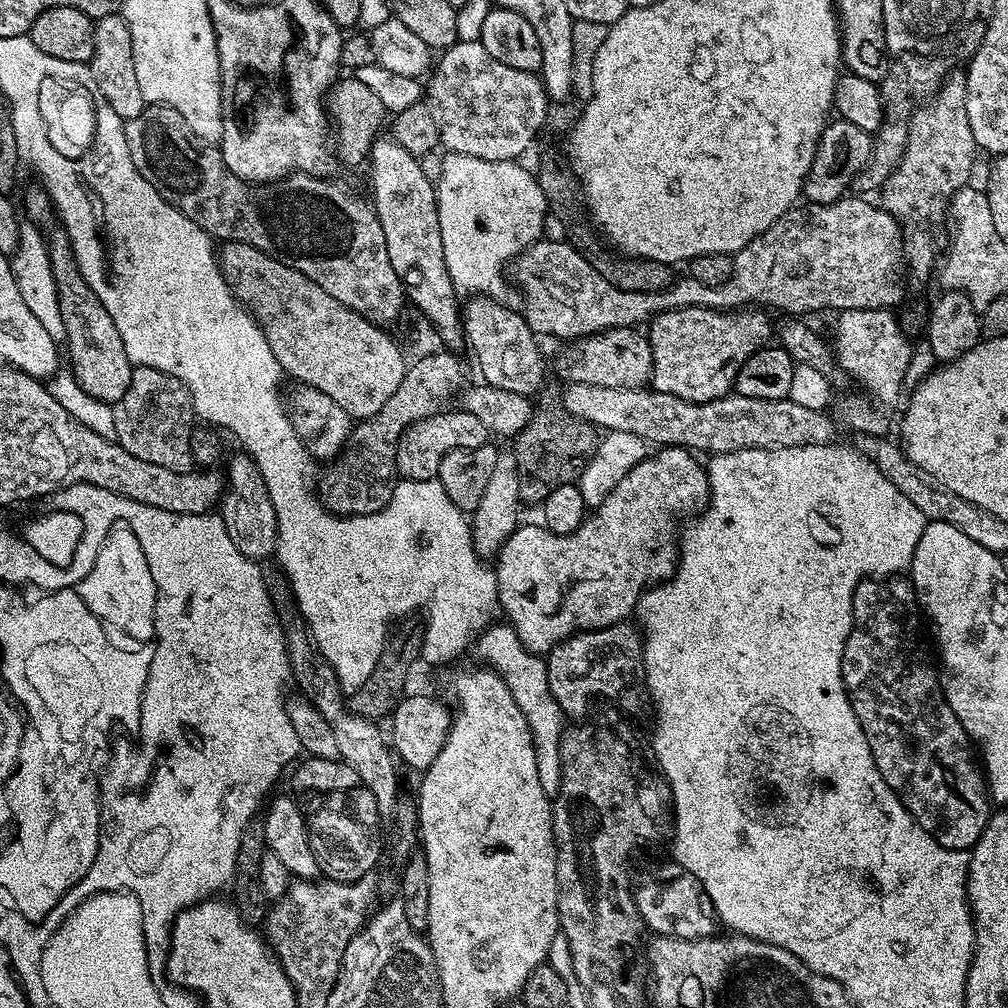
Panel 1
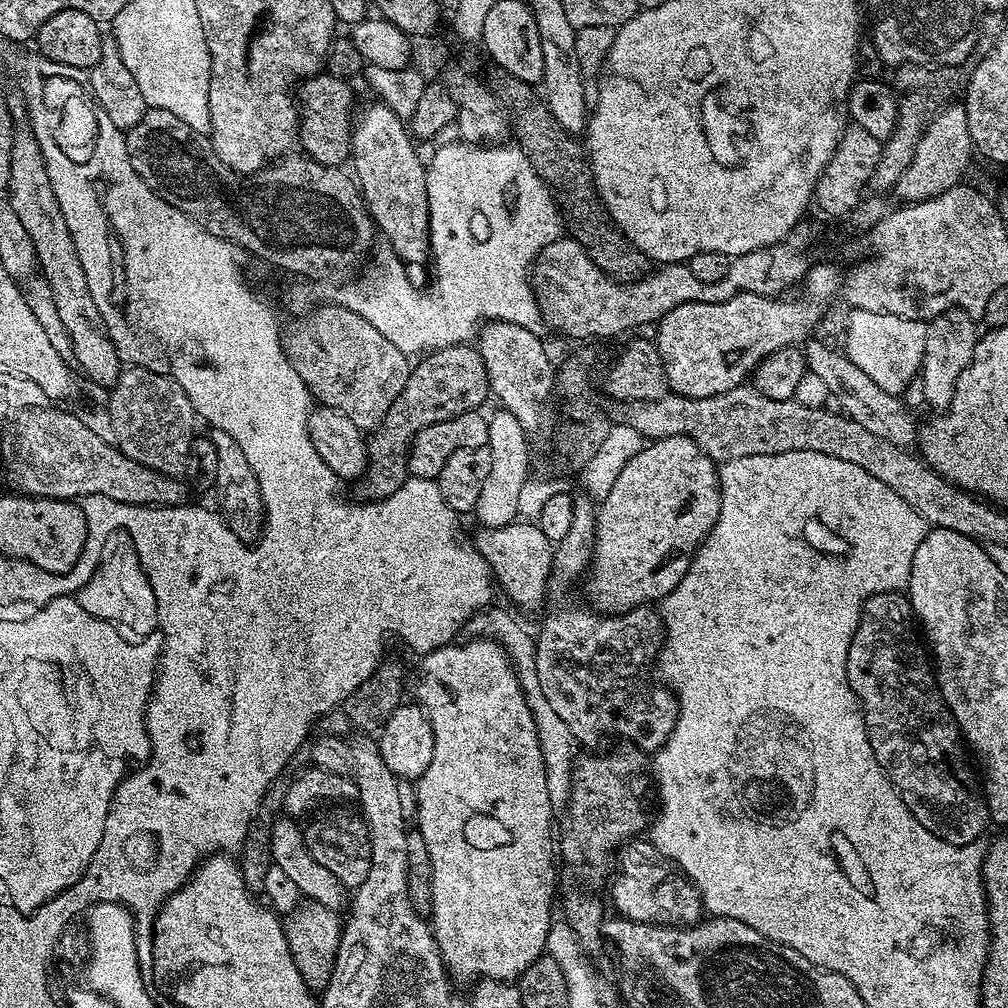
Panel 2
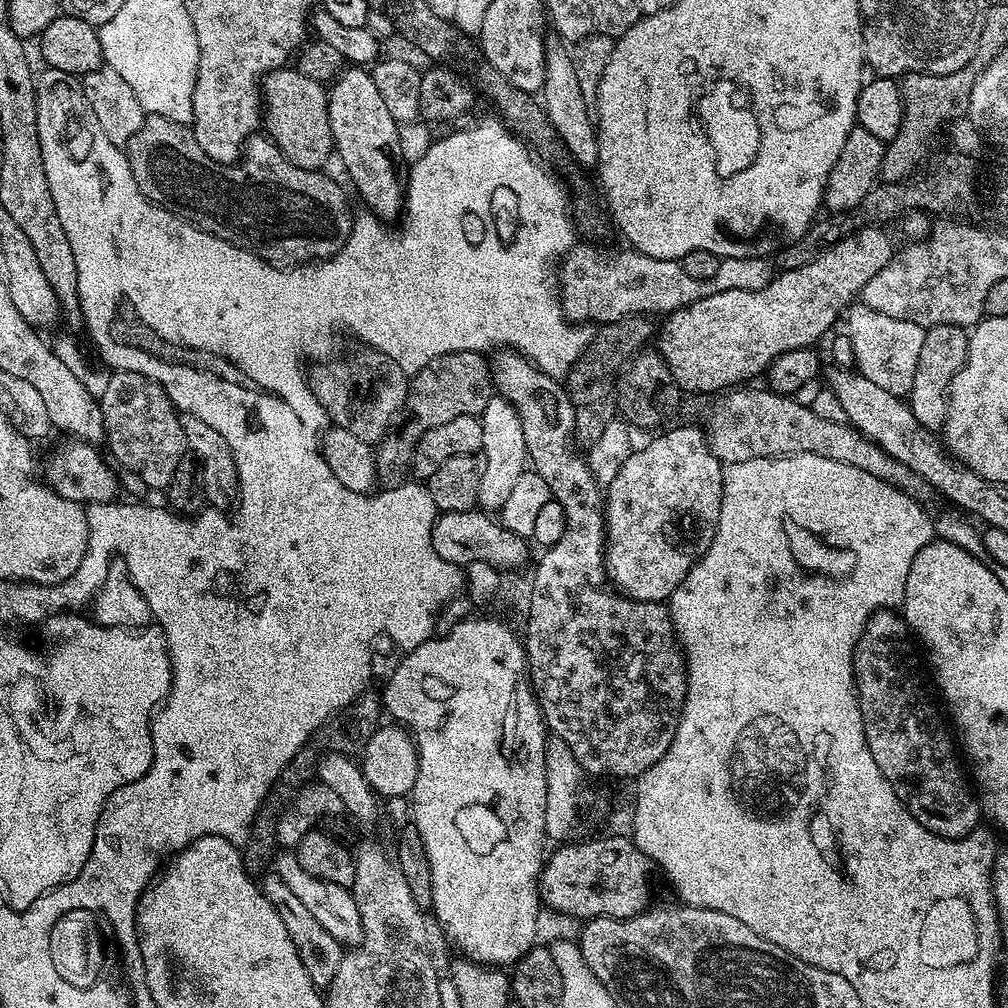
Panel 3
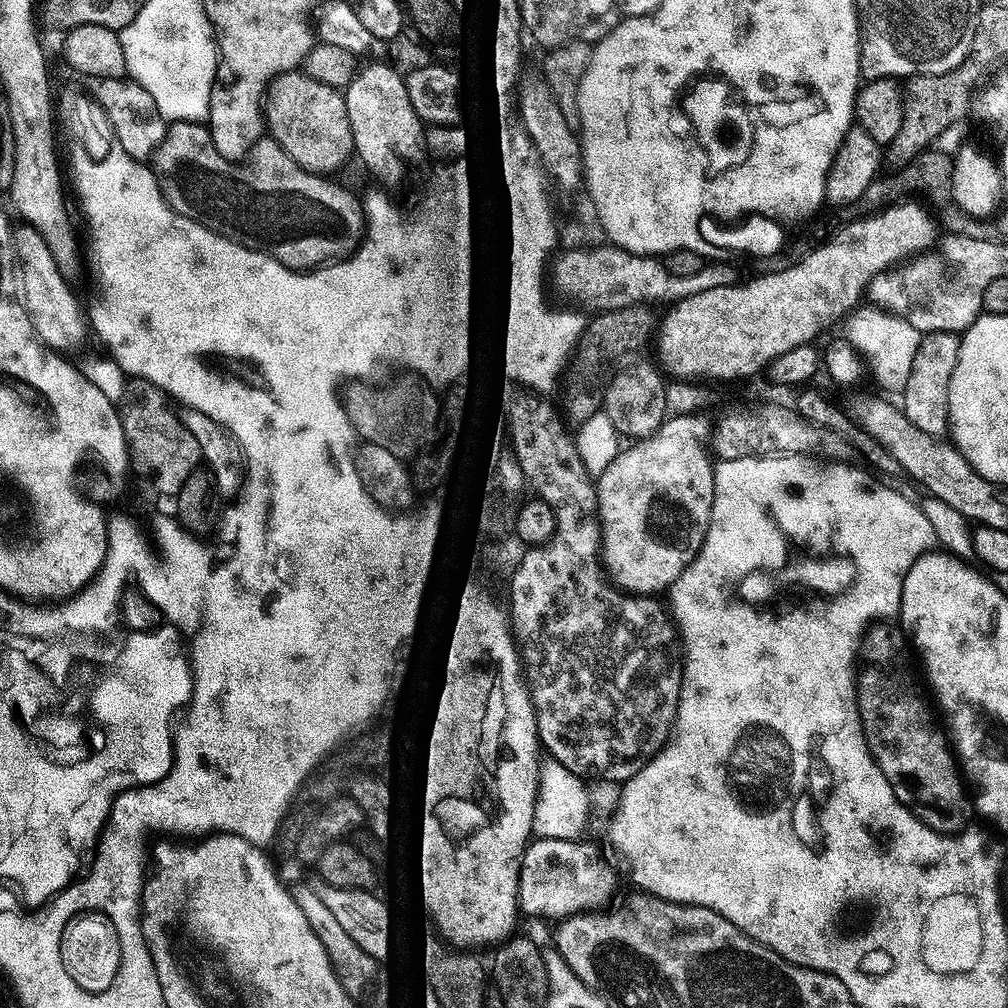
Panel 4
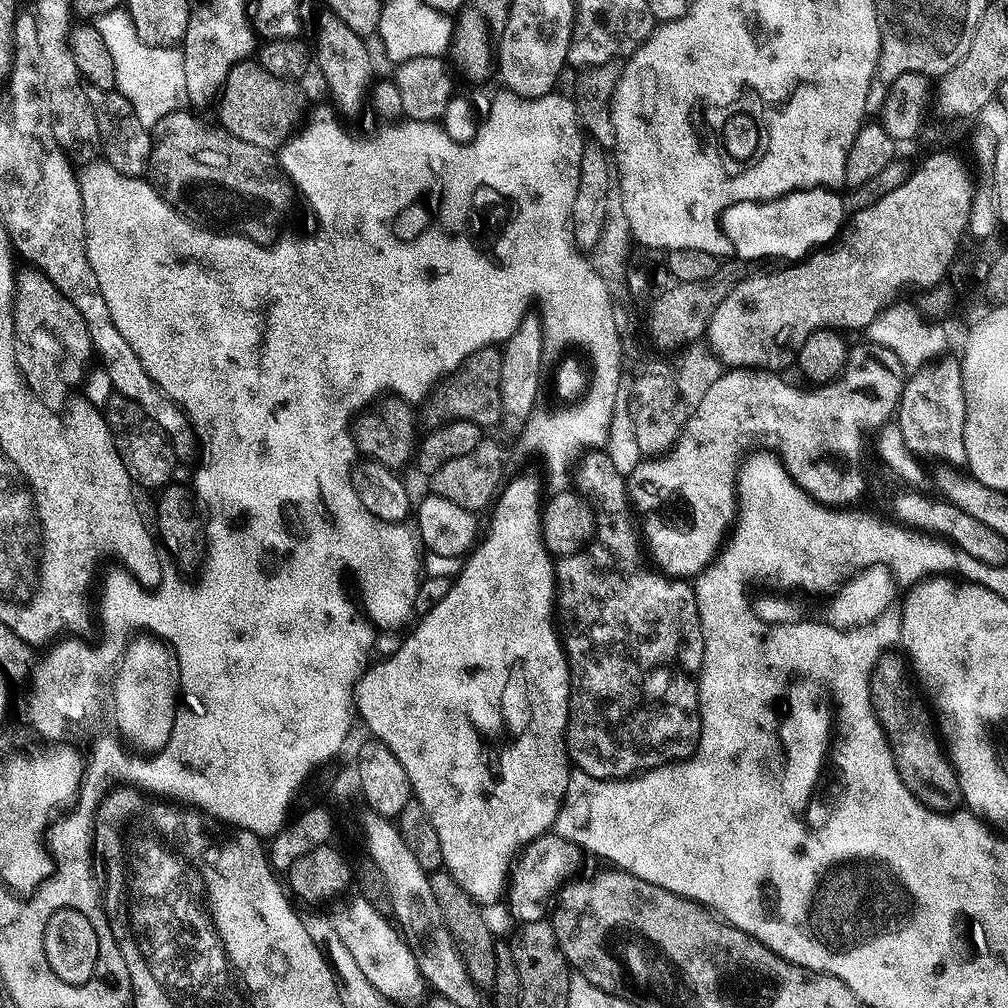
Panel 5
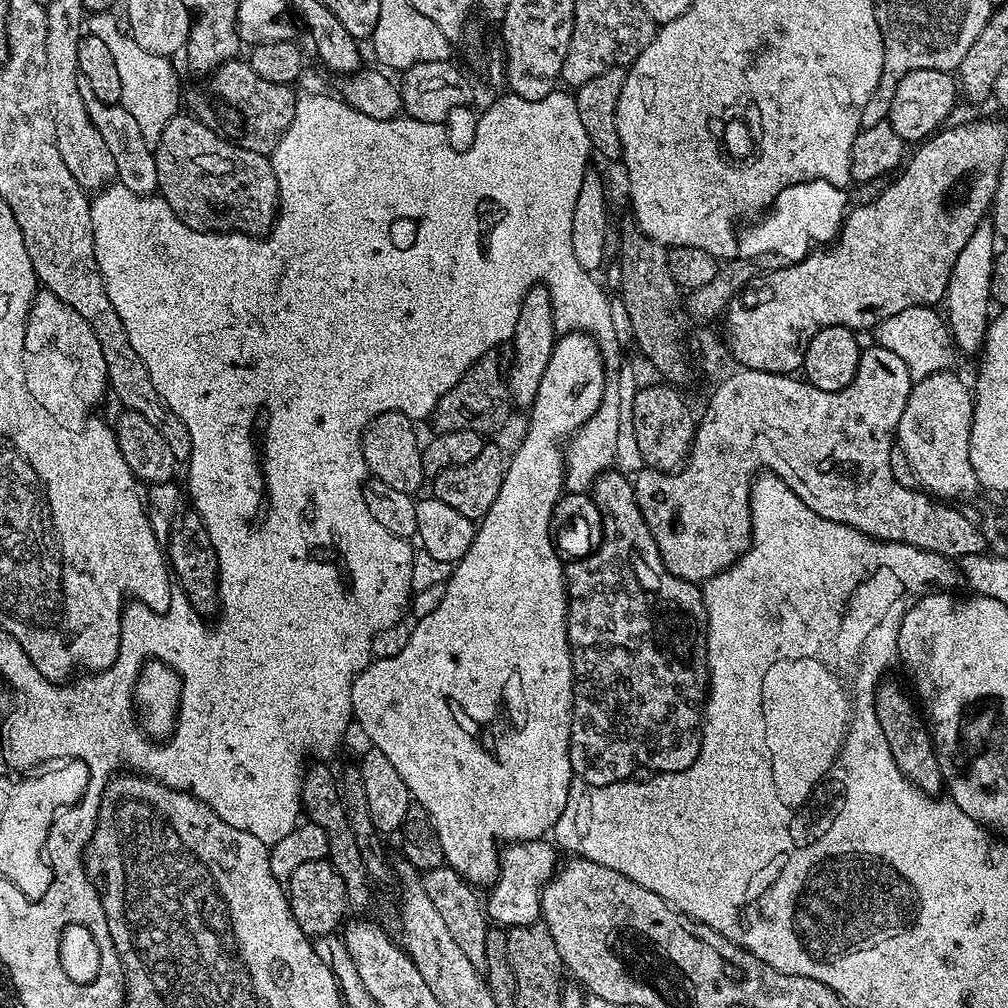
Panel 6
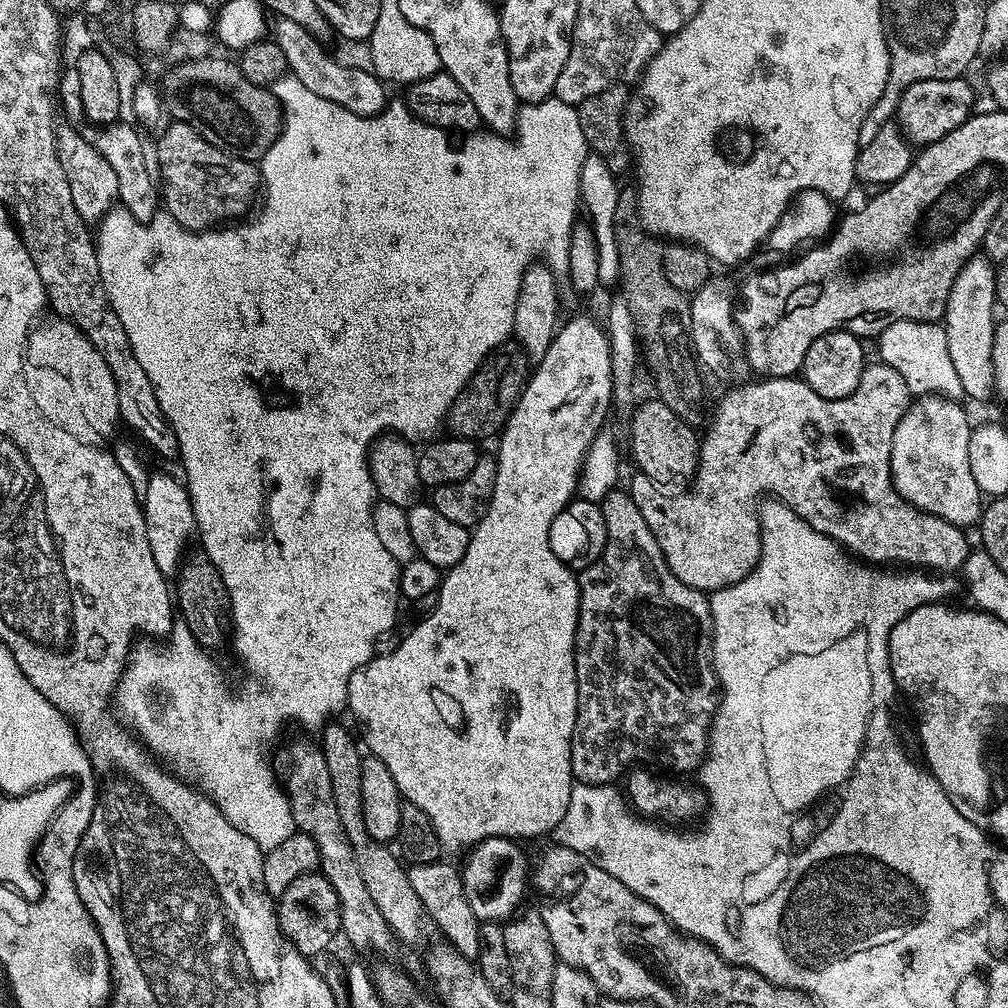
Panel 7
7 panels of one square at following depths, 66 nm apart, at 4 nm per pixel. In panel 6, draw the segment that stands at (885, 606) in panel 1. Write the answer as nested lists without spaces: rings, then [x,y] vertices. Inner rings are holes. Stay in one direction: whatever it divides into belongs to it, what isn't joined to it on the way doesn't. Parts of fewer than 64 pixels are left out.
[[[884,682],[884,683],[881,683],[880,687],[876,689],[876,713],[878,714],[878,720],[880,722],[880,725],[882,726],[882,728],[884,730],[884,733],[886,734],[886,738],[890,742],[890,746],[891,746],[891,750],[892,750],[892,757],[894,758],[894,760],[896,762],[898,762],[898,766],[902,770],[904,776],[907,777],[907,779],[909,780],[910,783],[917,784],[917,786],[919,788],[921,788],[921,790],[923,792],[927,792],[929,794],[939,793],[938,790],[939,790],[940,787],[943,786],[943,784],[944,784],[944,787],[945,787],[946,772],[945,772],[945,776],[944,776],[943,770],[940,769],[940,764],[942,765],[942,760],[941,760],[941,757],[937,753],[935,744],[933,744],[933,742],[932,742],[932,734],[931,734],[929,725],[926,723],[925,717],[922,715],[922,712],[921,712],[922,717],[920,717],[920,712],[919,712],[918,709],[916,709],[915,702],[912,701],[911,698],[908,697],[907,694],[904,693],[903,690],[900,689],[898,685],[888,684],[888,682]]]

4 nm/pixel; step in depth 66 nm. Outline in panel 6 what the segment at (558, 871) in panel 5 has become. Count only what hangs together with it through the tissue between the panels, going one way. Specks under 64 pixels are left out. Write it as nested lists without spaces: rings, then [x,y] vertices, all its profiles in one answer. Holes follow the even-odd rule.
[[[544,838],[521,840],[515,847],[508,846],[503,849],[500,857],[500,874],[496,877],[495,884],[491,885],[489,892],[492,893],[489,894],[488,900],[486,898],[487,915],[497,925],[528,925],[541,919],[540,893],[557,871],[556,852],[558,853],[557,845]]]

